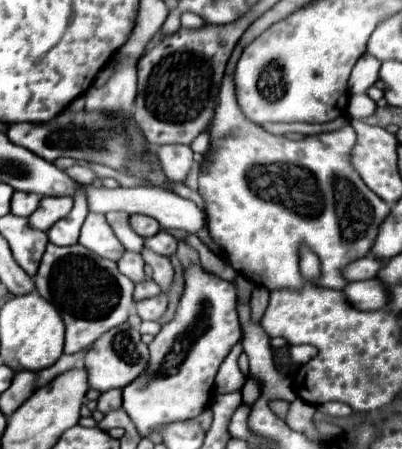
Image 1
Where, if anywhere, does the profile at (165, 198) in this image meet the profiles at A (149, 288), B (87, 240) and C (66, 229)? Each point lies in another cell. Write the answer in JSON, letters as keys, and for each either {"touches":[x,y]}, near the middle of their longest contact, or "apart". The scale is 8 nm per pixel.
{"A":"apart","B":{"touches":[96,212]},"C":{"touches":[86,198]}}

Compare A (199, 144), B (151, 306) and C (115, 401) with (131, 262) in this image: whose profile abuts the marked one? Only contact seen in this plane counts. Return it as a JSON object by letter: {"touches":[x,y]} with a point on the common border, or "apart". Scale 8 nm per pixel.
{"A":"apart","B":"apart","C":"apart"}

